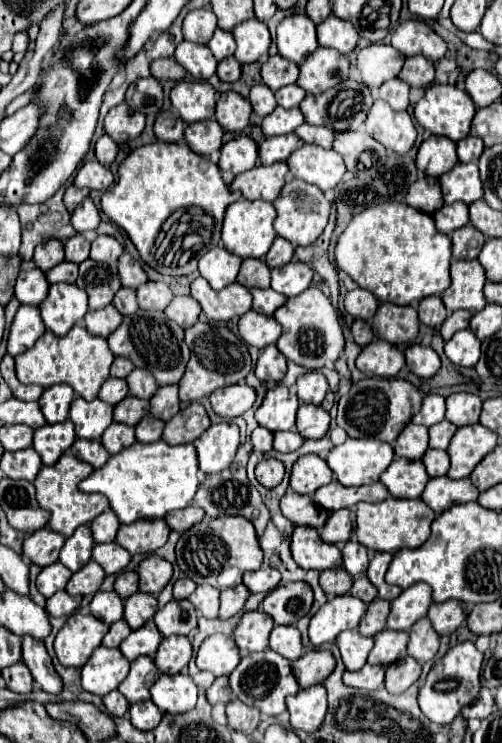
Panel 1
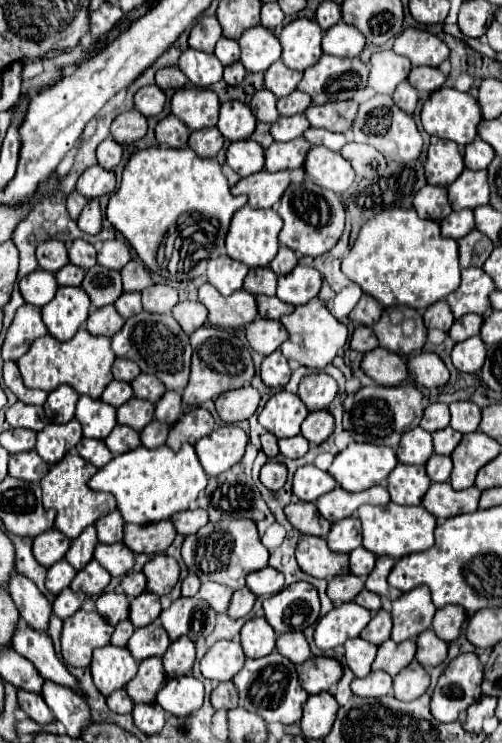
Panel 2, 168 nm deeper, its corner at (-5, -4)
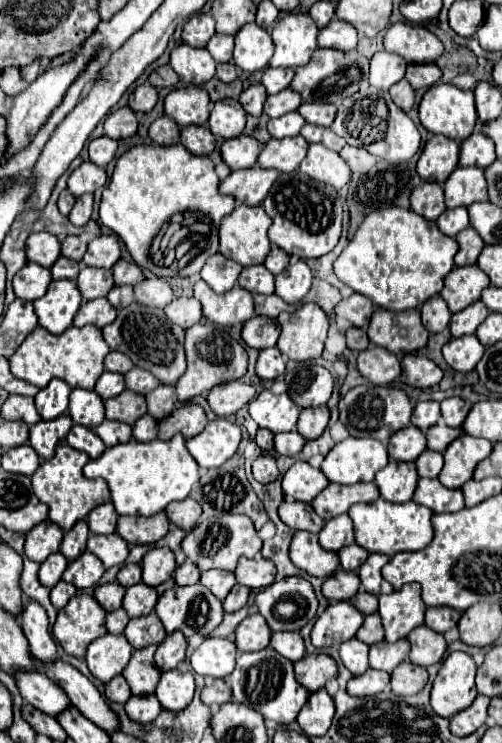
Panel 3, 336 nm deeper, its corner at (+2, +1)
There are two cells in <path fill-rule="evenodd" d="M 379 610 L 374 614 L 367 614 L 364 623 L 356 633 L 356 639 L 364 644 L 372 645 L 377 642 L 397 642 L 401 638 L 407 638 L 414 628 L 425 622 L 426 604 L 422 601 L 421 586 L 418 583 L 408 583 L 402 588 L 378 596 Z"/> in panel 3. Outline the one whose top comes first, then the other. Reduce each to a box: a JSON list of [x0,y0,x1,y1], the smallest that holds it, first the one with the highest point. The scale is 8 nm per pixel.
[[377,583,427,642],[355,613,385,645]]

